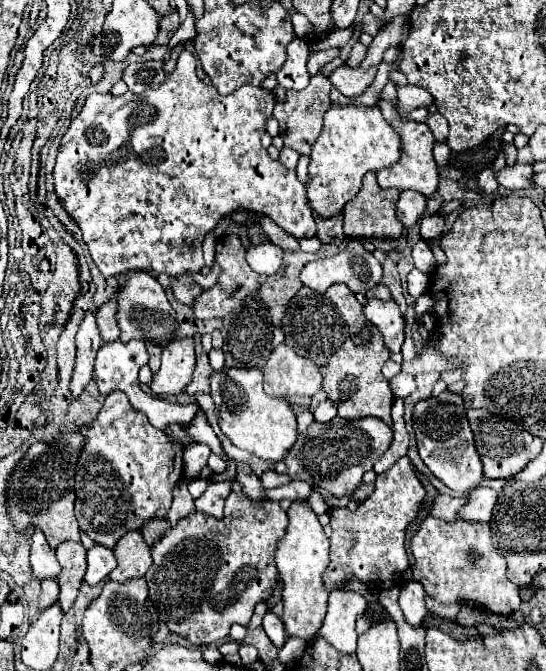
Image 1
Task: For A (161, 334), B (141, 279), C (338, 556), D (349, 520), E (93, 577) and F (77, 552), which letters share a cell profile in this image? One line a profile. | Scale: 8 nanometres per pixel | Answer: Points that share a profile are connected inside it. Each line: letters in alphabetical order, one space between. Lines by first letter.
A B
C D
E
F

